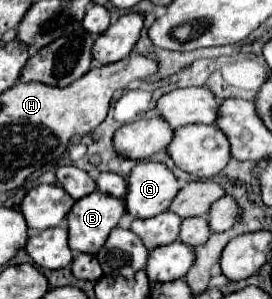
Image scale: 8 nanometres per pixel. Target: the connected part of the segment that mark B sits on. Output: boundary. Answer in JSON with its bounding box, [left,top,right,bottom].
[67,190,123,254]

